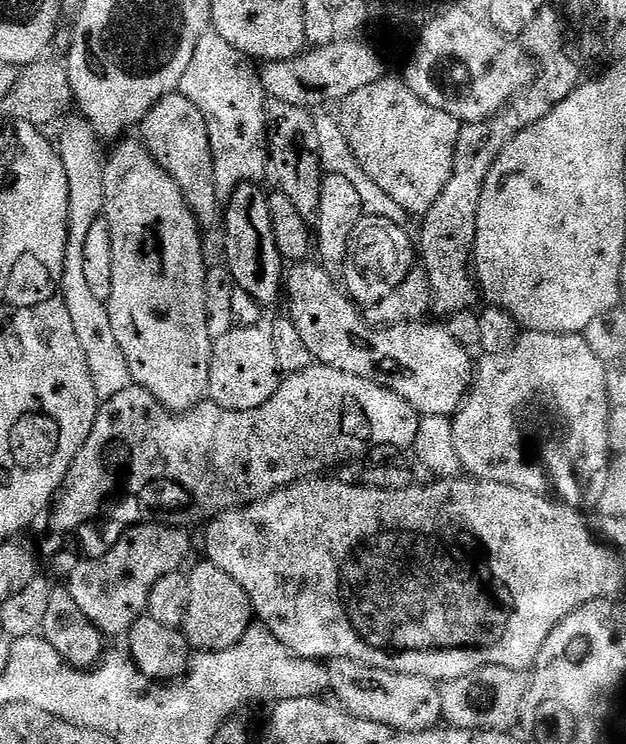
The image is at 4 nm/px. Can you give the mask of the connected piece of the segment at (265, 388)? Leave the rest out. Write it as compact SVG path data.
M236 326L215 341L207 390L207 395L214 403L230 410L254 410L280 388L282 371L280 360L276 357L276 344L262 329L260 326Z

